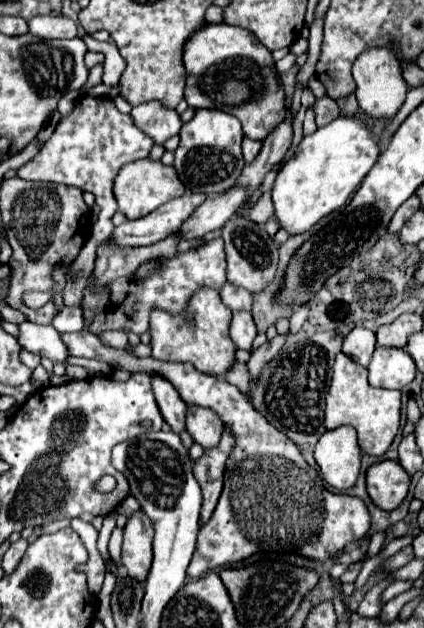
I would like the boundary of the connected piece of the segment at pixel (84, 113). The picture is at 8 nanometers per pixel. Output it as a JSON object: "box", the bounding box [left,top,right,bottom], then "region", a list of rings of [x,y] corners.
{"box":[17,96,153,306],"region":[[[81,96],[75,102],[75,108],[69,116],[61,118],[57,124],[53,136],[45,142],[45,146],[39,150],[39,154],[25,166],[17,170],[17,176],[23,180],[33,182],[51,182],[51,184],[67,184],[81,188],[83,192],[95,194],[95,202],[99,204],[99,222],[91,226],[91,236],[81,250],[81,254],[75,258],[75,262],[69,266],[67,282],[63,288],[63,306],[79,306],[81,304],[81,288],[85,288],[85,276],[93,272],[95,266],[95,252],[97,244],[101,240],[109,238],[113,232],[111,216],[117,212],[117,202],[113,196],[113,180],[123,164],[147,158],[149,150],[153,146],[153,140],[145,136],[135,124],[129,114],[121,114],[111,98],[95,98],[95,96]]]}

